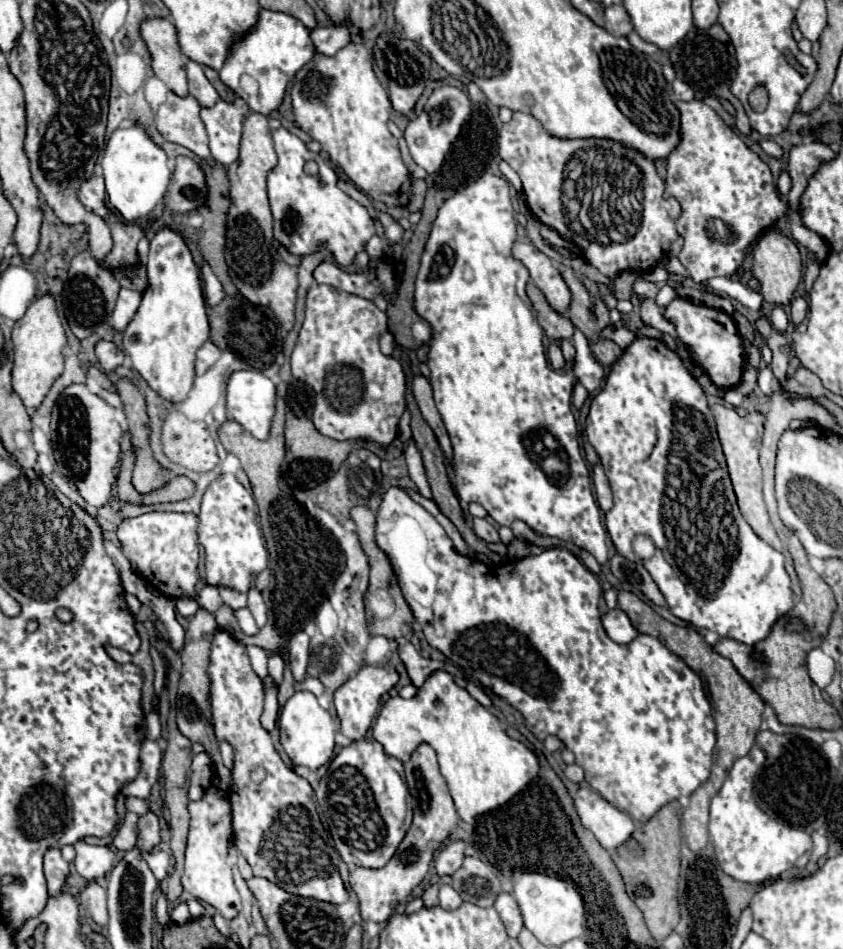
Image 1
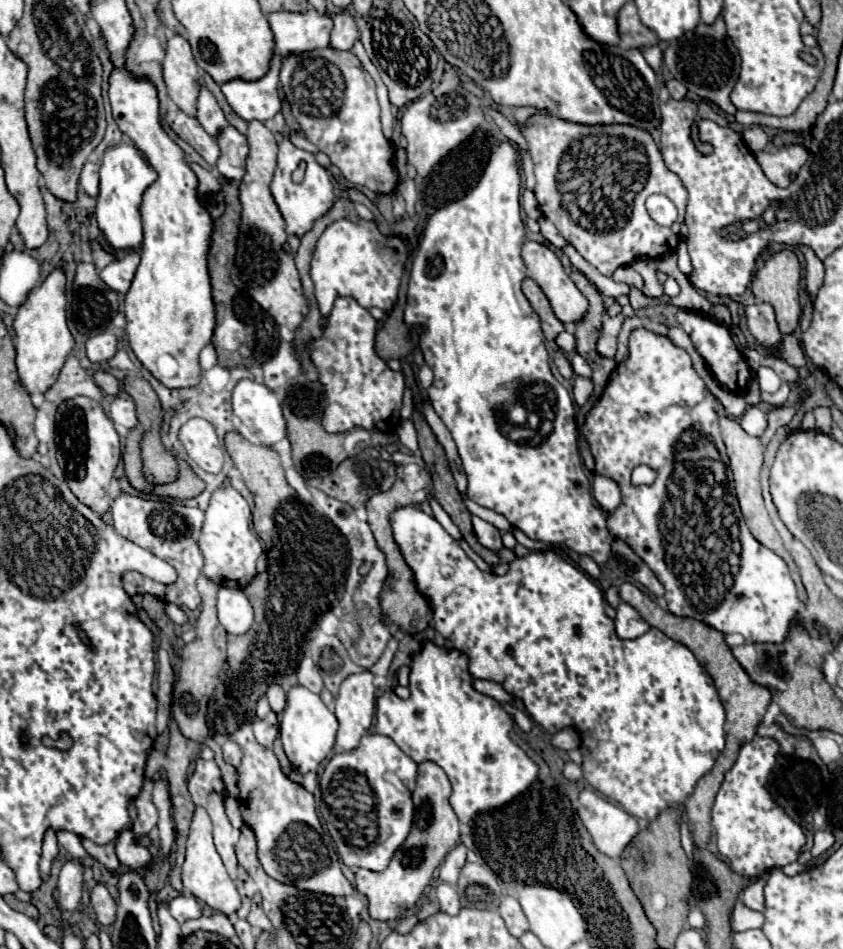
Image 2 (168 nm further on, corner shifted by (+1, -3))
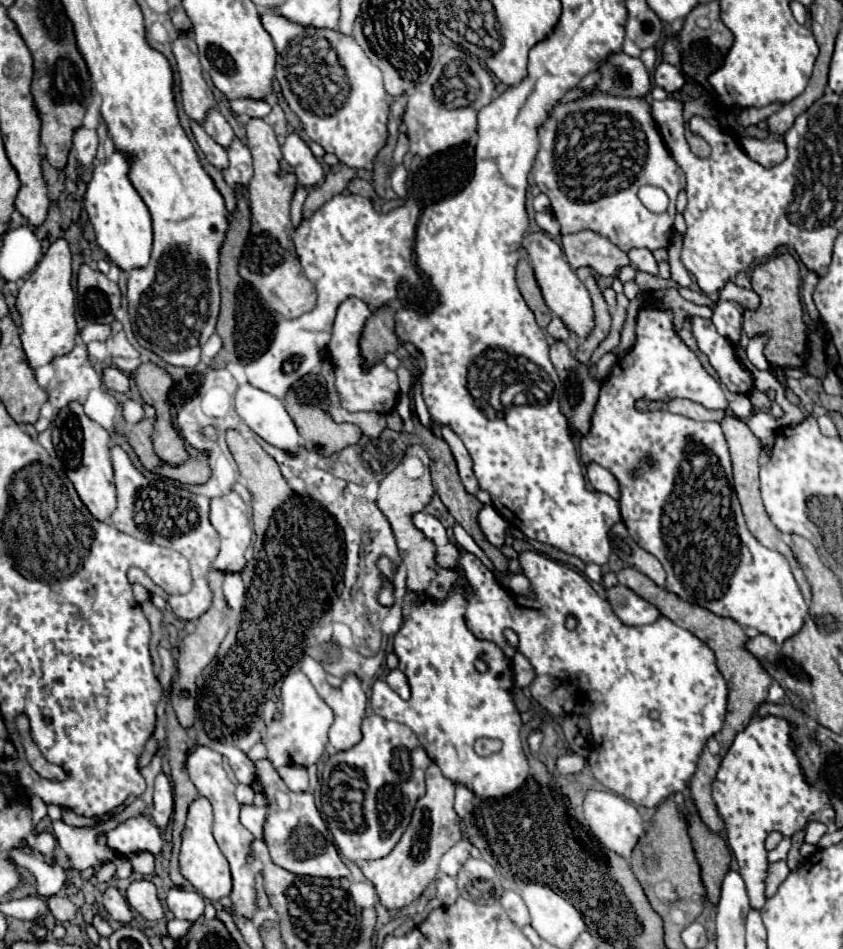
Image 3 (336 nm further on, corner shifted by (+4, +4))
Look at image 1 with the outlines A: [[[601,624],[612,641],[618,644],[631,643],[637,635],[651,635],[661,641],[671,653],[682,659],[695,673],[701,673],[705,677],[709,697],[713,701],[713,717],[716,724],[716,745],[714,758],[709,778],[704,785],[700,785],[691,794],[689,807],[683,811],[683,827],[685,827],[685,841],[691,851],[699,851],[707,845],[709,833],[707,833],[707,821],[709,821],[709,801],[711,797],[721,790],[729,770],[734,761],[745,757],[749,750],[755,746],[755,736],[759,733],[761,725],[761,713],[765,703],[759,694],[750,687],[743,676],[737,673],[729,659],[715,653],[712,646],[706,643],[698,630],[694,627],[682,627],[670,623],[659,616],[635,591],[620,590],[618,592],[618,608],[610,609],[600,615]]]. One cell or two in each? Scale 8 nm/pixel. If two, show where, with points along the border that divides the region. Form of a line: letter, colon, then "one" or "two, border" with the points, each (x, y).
A: two, border (618, 608), (626, 615), (639, 634)

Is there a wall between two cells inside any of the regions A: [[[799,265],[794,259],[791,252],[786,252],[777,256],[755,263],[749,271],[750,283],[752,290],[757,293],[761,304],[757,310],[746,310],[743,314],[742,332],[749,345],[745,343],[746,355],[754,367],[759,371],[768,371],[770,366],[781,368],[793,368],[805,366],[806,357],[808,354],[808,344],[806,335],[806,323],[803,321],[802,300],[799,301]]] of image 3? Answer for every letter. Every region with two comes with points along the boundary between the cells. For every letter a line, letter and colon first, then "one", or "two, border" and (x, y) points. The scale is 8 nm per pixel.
A: two, border (747, 339), (758, 335), (765, 339), (763, 353), (770, 365)

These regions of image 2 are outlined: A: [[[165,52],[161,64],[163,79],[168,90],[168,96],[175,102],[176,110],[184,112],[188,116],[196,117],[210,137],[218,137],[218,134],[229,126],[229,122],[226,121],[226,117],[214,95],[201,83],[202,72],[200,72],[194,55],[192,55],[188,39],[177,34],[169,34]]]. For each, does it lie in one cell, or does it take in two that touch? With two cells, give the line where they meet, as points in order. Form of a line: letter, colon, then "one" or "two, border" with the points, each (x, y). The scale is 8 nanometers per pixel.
A: two, border (203, 87), (196, 100), (195, 116)

